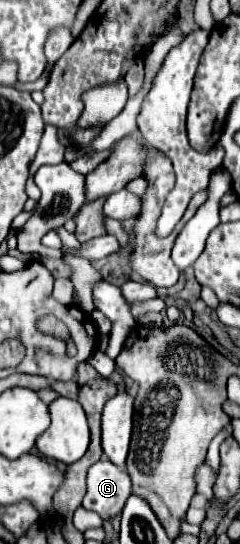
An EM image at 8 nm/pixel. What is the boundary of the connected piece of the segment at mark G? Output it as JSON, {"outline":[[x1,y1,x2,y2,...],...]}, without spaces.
{"outline":[[101,457,89,467,87,493,83,507,101,515,103,521,117,517,131,495,131,479,125,469,119,469,109,459]]}

